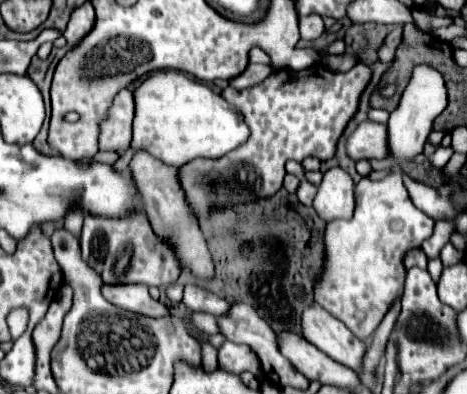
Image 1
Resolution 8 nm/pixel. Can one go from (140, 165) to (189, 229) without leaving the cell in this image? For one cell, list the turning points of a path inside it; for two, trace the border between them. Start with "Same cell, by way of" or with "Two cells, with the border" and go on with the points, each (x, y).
Same cell, by way of (170, 196)

